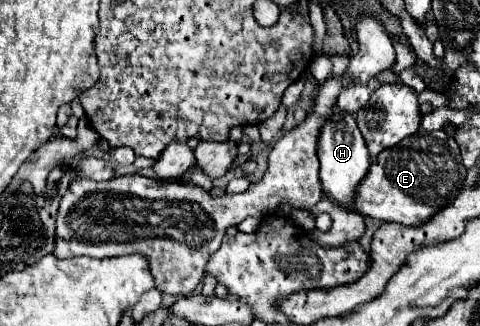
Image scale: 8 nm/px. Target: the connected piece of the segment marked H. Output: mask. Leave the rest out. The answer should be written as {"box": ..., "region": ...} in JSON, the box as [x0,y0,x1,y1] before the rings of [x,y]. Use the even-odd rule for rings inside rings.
{"box":[319,113,371,207],"region":[[[331,113],[331,117],[323,123],[323,131],[319,131],[319,179],[323,185],[325,195],[339,207],[349,207],[351,197],[359,185],[359,181],[367,175],[367,169],[371,165],[371,157],[365,145],[365,139],[361,131],[357,129],[355,117],[349,113]]]}

